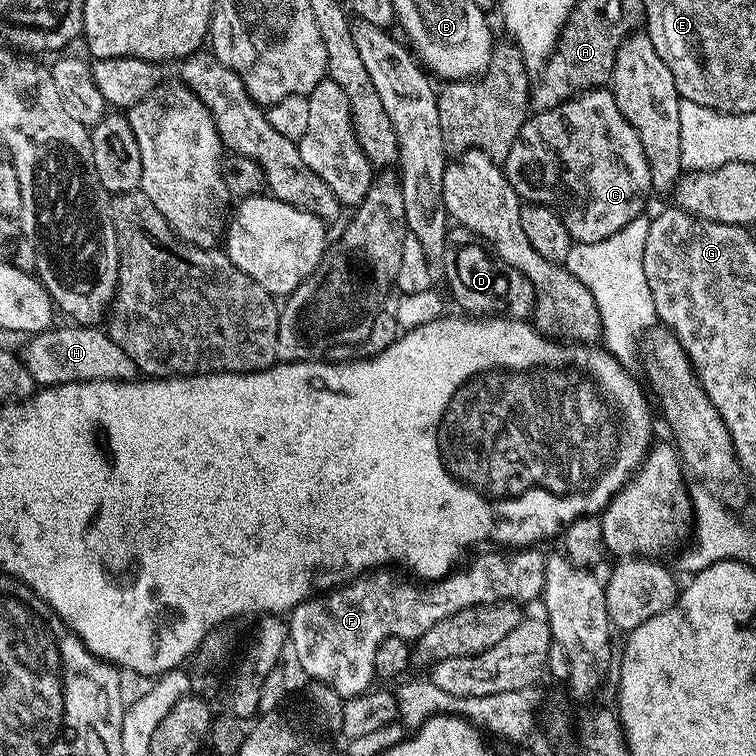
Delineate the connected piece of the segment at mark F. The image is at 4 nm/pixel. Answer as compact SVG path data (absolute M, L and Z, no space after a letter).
M528 546L523 550L492 550L496 552L488 552L485 556L478 557L473 564L465 563L442 579L431 582L399 584L388 573L391 571L373 570L341 584L339 588L331 589L327 595L313 595L291 609L287 617L290 652L292 648L301 670L310 679L316 680L312 682L333 688L342 698L361 696L363 692L369 691L371 684L368 683L373 683L374 650L378 650L378 642L382 642L382 638L397 636L415 642L422 634L426 634L426 630L430 630L430 626L442 622L442 618L450 618L450 614L458 614L458 610L463 608L498 604L501 601L539 601L546 582L546 556L545 553L535 552L533 548L535 547Z

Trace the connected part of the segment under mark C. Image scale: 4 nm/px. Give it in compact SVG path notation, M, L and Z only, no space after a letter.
M607 87L593 88L591 92L573 96L565 104L529 115L502 167L521 201L554 210L558 218L566 222L566 230L570 230L573 241L578 244L602 242L602 238L618 234L622 226L645 215L648 196L653 195L646 150L642 150L634 126L626 122L614 94Z

